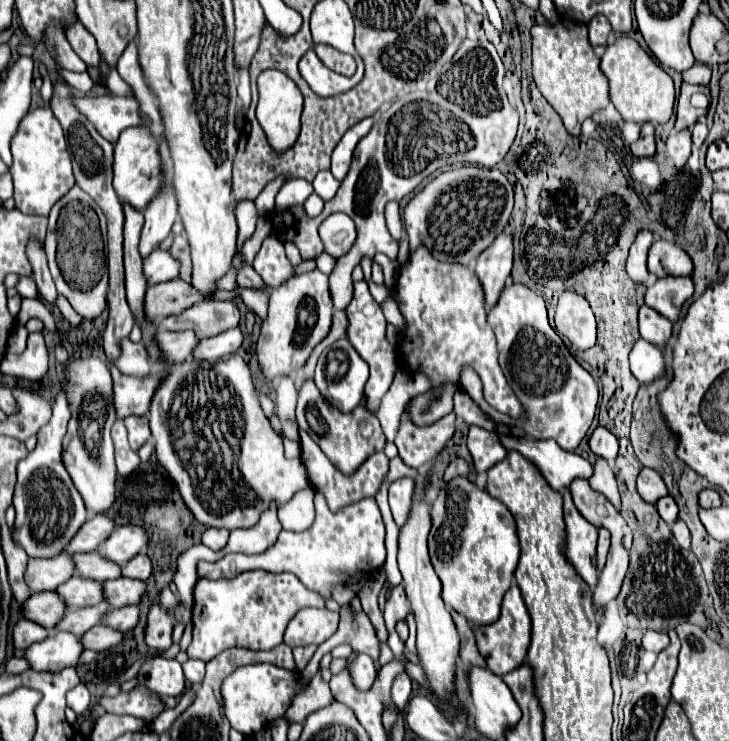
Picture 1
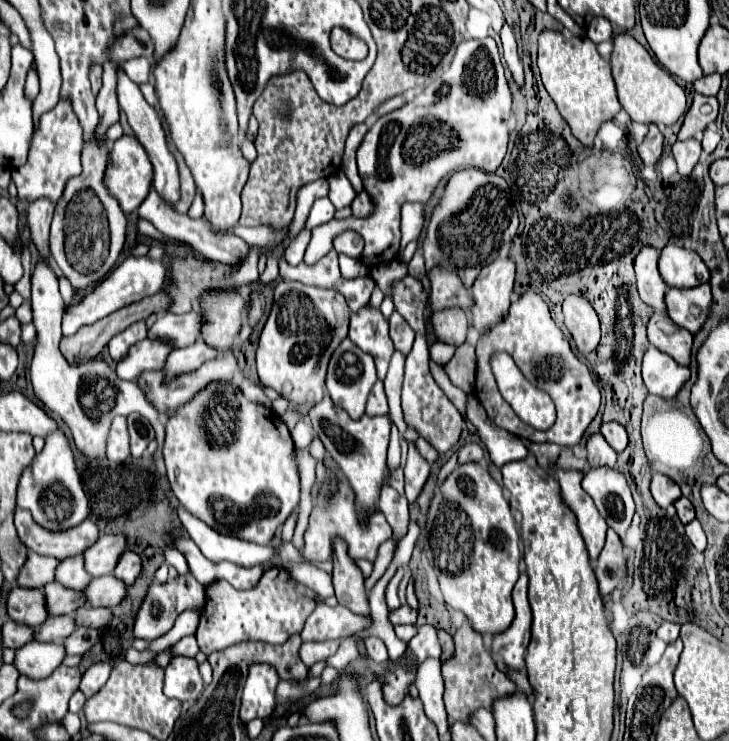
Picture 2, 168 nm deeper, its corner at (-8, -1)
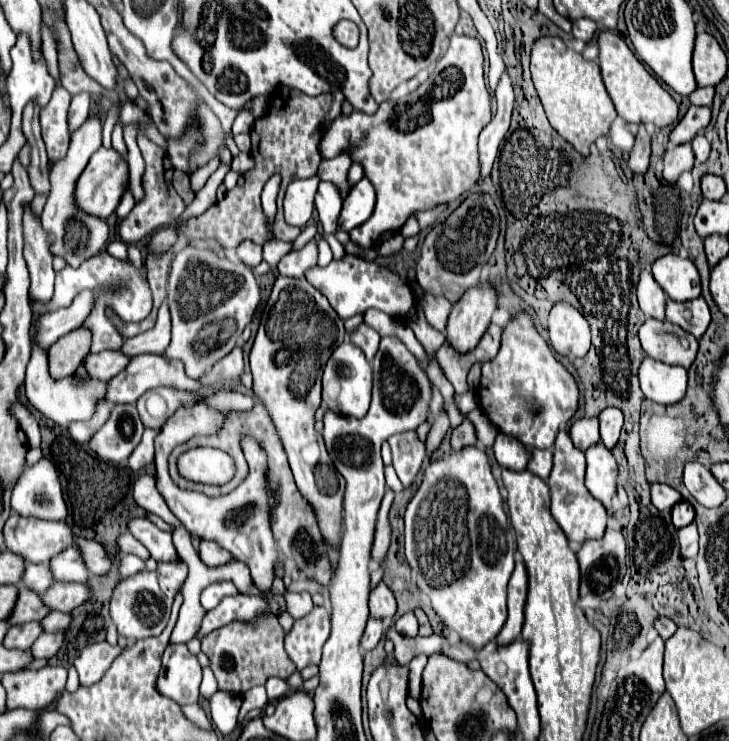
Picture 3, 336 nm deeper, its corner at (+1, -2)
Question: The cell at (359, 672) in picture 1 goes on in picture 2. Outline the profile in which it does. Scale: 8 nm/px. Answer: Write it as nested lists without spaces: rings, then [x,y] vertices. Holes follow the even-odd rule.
[[[368,636],[366,638],[366,650],[368,650],[368,654],[372,656],[374,662],[384,662],[388,658],[384,642],[380,638],[376,638],[376,636]]]

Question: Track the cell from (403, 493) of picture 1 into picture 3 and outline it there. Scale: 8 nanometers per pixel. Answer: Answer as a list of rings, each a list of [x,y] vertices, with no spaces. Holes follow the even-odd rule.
[[[415,431],[389,437],[389,445],[393,451],[393,467],[397,471],[397,477],[401,479],[403,487],[409,487],[417,471],[421,469],[425,457],[425,445],[417,439]]]

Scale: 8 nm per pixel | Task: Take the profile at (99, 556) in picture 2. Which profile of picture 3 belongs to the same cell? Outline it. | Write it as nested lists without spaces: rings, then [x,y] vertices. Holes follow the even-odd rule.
[[[77,545],[69,547],[67,551],[63,551],[63,555],[57,555],[55,559],[51,559],[49,565],[51,565],[51,571],[53,571],[57,581],[87,583],[87,579],[89,579],[87,565],[85,565],[83,555],[81,555]]]

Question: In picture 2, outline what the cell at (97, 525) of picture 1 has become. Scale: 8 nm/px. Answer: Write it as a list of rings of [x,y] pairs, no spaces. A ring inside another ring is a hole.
[[[16,508],[14,524],[26,548],[42,556],[54,556],[56,560],[82,554],[98,538],[98,528],[92,520],[84,520],[80,526],[74,526],[72,530],[50,532],[44,530],[40,524],[36,524],[32,514],[28,514],[28,510]]]

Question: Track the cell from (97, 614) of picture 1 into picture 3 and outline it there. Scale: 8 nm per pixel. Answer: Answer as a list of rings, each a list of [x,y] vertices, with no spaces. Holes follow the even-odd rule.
[[[39,623],[11,625],[11,631],[7,633],[7,639],[3,641],[3,645],[9,649],[29,649],[41,633],[43,633],[43,627]]]

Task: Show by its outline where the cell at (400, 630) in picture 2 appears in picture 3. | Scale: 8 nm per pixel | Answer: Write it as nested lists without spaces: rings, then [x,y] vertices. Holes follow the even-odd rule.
[[[405,613],[403,617],[399,617],[395,621],[395,629],[401,633],[401,635],[407,635],[407,637],[415,637],[417,635],[417,619],[413,613]]]

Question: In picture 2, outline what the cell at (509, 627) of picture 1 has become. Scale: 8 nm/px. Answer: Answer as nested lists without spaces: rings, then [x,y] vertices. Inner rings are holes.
[[[522,566],[522,574],[514,586],[512,592],[514,608],[516,608],[516,618],[510,624],[508,630],[500,632],[492,640],[492,654],[500,658],[506,666],[512,666],[514,670],[524,668],[524,654],[530,642],[530,604],[528,604],[528,576]]]

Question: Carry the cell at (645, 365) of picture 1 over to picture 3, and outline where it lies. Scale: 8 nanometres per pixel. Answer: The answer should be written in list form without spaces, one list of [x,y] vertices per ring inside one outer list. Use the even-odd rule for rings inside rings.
[[[645,357],[639,367],[639,383],[647,399],[663,405],[673,405],[685,395],[687,371],[683,367],[665,365],[657,359]]]

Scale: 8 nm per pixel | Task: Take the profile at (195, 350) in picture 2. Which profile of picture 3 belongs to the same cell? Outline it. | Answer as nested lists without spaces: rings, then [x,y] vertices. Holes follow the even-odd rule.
[[[137,355],[137,357],[131,359],[131,363],[127,365],[125,371],[115,375],[115,379],[111,379],[107,383],[107,399],[113,401],[113,403],[135,403],[145,391],[151,391],[151,389],[157,389],[157,387],[195,391],[199,385],[185,375],[181,361],[167,359],[163,355]]]

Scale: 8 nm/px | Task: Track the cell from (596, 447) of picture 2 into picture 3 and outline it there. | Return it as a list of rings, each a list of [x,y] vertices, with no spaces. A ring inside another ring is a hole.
[[[583,417],[579,421],[575,421],[571,425],[571,431],[569,431],[575,447],[579,451],[587,451],[589,447],[593,447],[595,443],[601,443],[601,437],[599,437],[599,423],[597,423],[597,417]]]

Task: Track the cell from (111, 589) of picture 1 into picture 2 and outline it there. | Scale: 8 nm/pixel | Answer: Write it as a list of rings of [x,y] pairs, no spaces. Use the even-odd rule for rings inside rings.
[[[100,576],[94,578],[82,592],[86,596],[86,604],[92,608],[112,608],[116,604],[122,602],[122,598],[126,596],[126,586],[122,580],[118,580],[116,576]]]

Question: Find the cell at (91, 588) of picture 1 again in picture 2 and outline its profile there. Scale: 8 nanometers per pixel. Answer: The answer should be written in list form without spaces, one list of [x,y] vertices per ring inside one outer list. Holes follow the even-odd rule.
[[[48,582],[48,586],[44,586],[42,590],[44,590],[44,598],[48,602],[48,614],[50,616],[72,614],[76,608],[84,606],[84,602],[86,602],[82,592],[68,590],[58,582]]]

